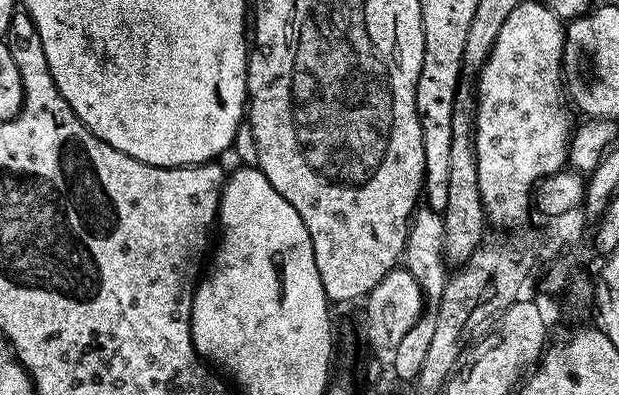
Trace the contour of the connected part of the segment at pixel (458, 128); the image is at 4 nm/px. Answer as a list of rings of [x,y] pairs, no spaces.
[[[462,80],[458,84],[455,102],[452,104],[452,152],[451,163],[449,165],[449,189],[448,189],[448,206],[441,213],[442,223],[444,224],[444,248],[442,257],[446,259],[451,267],[457,268],[462,266],[476,252],[476,248],[482,245],[488,219],[486,210],[482,206],[482,197],[480,196],[480,184],[478,183],[478,165],[474,155],[474,113],[478,110],[476,101],[476,86],[473,81],[467,82]]]

